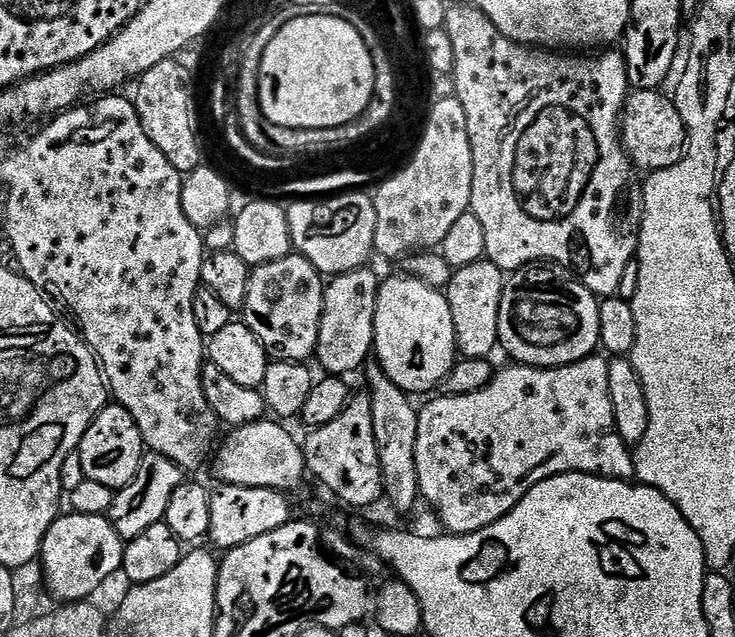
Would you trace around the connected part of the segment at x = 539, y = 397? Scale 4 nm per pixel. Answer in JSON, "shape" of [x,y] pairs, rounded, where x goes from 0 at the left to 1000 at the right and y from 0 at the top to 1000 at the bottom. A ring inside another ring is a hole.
{"shape":[[[807,556],[796,565],[771,571],[763,578],[721,578],[717,575],[695,575],[673,586],[663,606],[656,612],[645,612],[633,622],[595,620],[595,628],[584,631],[569,647],[569,694],[566,695],[566,736],[571,758],[571,777],[576,790],[582,790],[593,802],[593,810],[605,823],[611,837],[633,841],[641,835],[656,832],[678,813],[687,810],[713,777],[732,757],[750,747],[771,741],[801,741],[805,747],[823,747],[831,754],[859,755],[865,746],[865,725],[861,705],[846,689],[835,662],[835,637],[830,631],[830,593],[827,592],[827,565],[820,557]]]}

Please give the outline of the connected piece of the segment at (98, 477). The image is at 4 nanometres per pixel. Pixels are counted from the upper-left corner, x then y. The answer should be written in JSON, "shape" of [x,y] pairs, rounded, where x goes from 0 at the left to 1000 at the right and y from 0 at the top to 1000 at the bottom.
{"shape":[[[148,631],[125,659],[125,667],[109,691],[106,705],[112,719],[112,738],[117,754],[139,757],[139,763],[150,763],[154,769],[170,766],[188,744],[188,732],[199,714],[196,689],[188,675],[188,662],[177,656],[177,644],[166,636]]]}

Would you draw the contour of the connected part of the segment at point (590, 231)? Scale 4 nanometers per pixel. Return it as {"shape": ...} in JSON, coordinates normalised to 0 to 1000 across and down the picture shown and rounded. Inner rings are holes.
{"shape":[[[637,3],[610,13],[601,47],[612,60],[612,72],[618,72],[618,104],[614,111],[614,118],[620,119],[618,155],[629,166],[629,173],[634,173],[634,204],[639,210],[639,235],[645,248],[639,330],[648,338],[650,349],[656,349],[656,361],[661,361],[661,407],[688,430],[731,411],[763,414],[766,421],[782,429],[812,468],[839,463],[846,449],[846,430],[852,430],[852,418],[863,413],[868,396],[864,381],[849,383],[842,361],[838,359],[838,312],[854,283],[854,264],[857,265],[846,224],[849,162],[857,149],[854,99],[849,96],[848,86],[838,78],[822,78],[815,85],[763,85],[756,78],[736,78],[728,72],[702,69],[684,57],[672,41],[672,35],[667,35],[667,28],[656,22],[656,16],[644,13]],[[754,160],[784,170],[808,195],[822,245],[792,323],[773,349],[767,342],[754,345],[748,339],[732,339],[729,333],[724,333],[727,327],[716,323],[721,320],[718,311],[699,308],[694,292],[694,264],[705,210],[727,185],[732,170]]]}

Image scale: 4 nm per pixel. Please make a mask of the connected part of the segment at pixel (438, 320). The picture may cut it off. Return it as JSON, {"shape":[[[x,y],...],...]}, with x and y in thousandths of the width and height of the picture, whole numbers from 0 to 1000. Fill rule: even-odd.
{"shape":[[[543,430],[517,447],[509,493],[509,559],[516,576],[547,614],[582,615],[597,611],[620,573],[623,548],[612,474],[600,454],[588,452],[563,433]]]}

